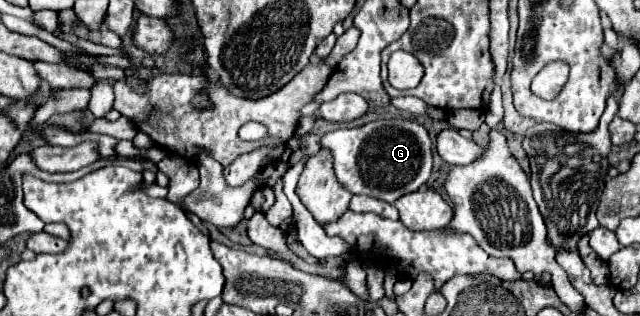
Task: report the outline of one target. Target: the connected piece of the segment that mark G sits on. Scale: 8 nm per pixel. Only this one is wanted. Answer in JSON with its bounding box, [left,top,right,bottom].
[320,118,432,202]

